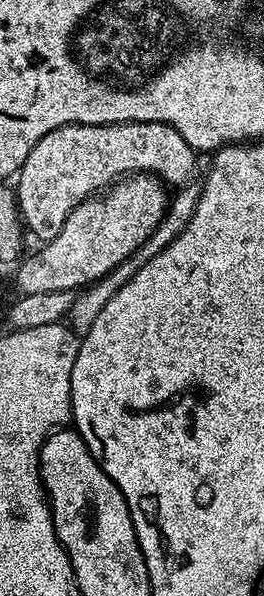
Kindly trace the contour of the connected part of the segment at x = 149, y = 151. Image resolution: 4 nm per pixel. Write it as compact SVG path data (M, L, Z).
M117 122L116 124L72 124L61 126L28 152L28 160L24 160L22 169L16 175L16 191L18 212L25 229L42 238L43 243L48 243L60 232L64 220L85 198L92 198L95 194L106 189L128 174L153 174L161 178L167 187L178 188L191 181L194 170L196 151L190 147L188 140L163 122Z

